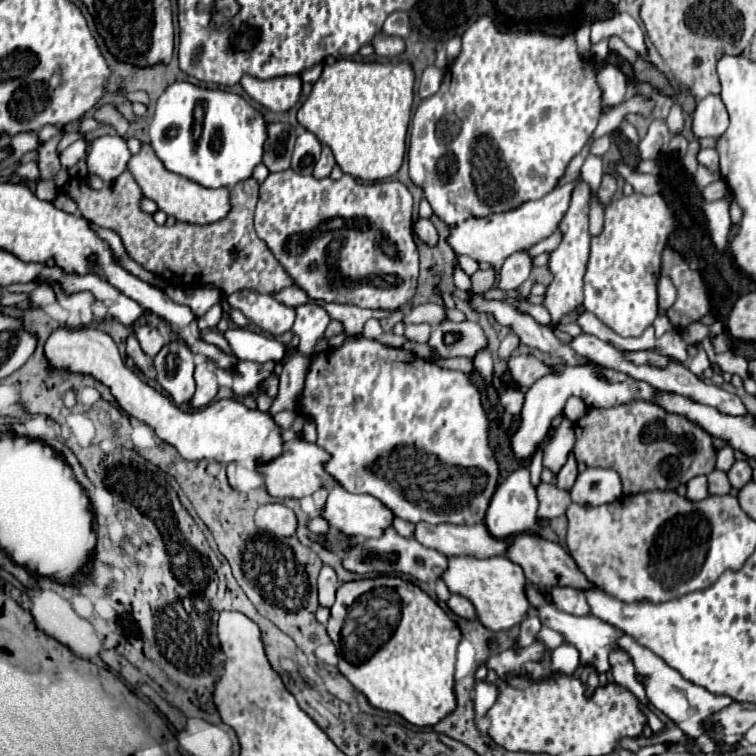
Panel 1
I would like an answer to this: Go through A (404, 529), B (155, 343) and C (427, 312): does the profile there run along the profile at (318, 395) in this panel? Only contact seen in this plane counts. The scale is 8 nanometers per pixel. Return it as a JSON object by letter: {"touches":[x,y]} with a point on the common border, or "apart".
{"A":{"touches":[406,520]},"B":"apart","C":"apart"}

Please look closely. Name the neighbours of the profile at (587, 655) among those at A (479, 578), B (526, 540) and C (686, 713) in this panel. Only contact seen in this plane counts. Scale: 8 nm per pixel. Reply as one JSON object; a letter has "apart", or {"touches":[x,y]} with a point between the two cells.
{"A":{"touches":[526,594]},"B":{"touches":[537,587]},"C":{"touches":[618,641]}}

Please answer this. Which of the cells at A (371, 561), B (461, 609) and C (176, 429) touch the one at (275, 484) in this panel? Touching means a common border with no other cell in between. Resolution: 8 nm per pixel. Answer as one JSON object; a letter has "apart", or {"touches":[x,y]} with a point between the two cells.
{"A":"apart","B":"apart","C":{"touches":[275,458]}}

